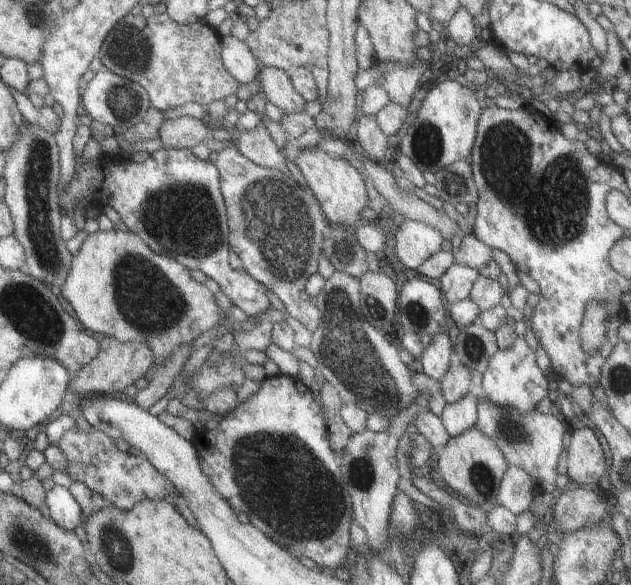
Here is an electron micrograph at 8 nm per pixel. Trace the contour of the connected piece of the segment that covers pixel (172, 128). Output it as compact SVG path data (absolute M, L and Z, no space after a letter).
M193 116L165 119L158 128L157 137L164 148L192 148L206 140L208 130Z

